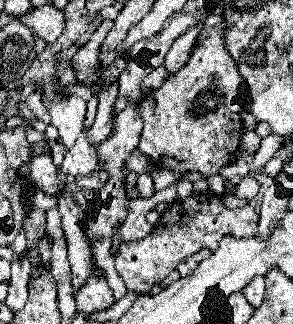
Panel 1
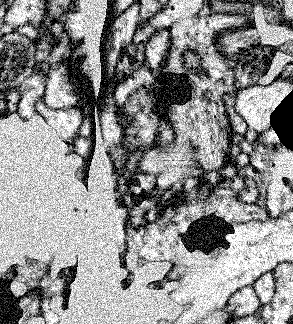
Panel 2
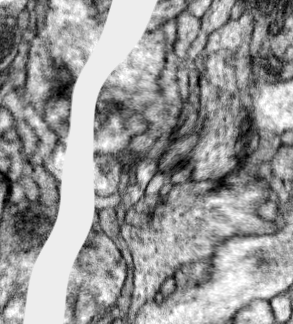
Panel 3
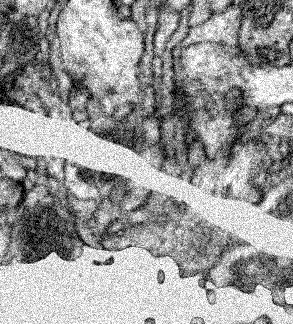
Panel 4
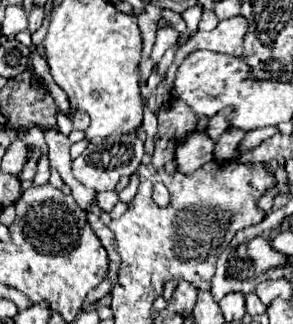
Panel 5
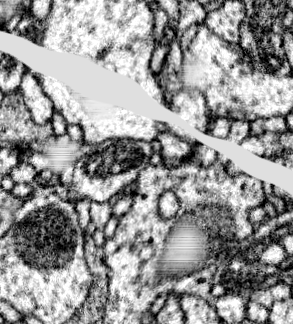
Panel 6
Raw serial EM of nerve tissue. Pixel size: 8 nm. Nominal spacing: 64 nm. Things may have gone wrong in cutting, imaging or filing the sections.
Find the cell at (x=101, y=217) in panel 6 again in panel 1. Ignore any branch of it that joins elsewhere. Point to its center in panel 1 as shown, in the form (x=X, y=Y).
(x=144, y=183)

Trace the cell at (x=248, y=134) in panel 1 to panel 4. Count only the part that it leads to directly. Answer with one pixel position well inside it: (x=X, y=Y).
(x=288, y=127)

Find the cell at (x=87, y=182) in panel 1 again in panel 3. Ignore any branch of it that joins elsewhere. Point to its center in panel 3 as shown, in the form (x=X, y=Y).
(x=110, y=225)

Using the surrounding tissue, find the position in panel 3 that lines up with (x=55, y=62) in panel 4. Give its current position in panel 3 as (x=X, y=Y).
(x=32, y=67)

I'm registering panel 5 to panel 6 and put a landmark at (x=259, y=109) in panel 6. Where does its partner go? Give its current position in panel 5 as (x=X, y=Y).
(x=256, y=116)

